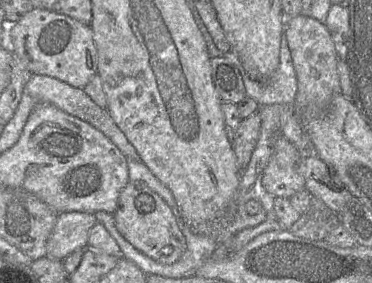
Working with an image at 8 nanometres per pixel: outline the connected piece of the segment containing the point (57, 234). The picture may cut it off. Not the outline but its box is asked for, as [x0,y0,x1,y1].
[46,211,96,260]

